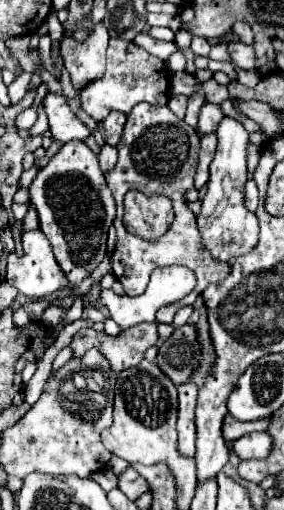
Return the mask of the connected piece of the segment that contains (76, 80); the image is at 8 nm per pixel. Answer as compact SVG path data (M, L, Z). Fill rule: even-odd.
M98 23L94 27L94 33L84 43L76 43L72 35L62 39L60 49L64 55L64 65L66 71L70 73L76 91L82 91L88 83L104 75L106 47L108 47L108 29L104 29L104 23Z

